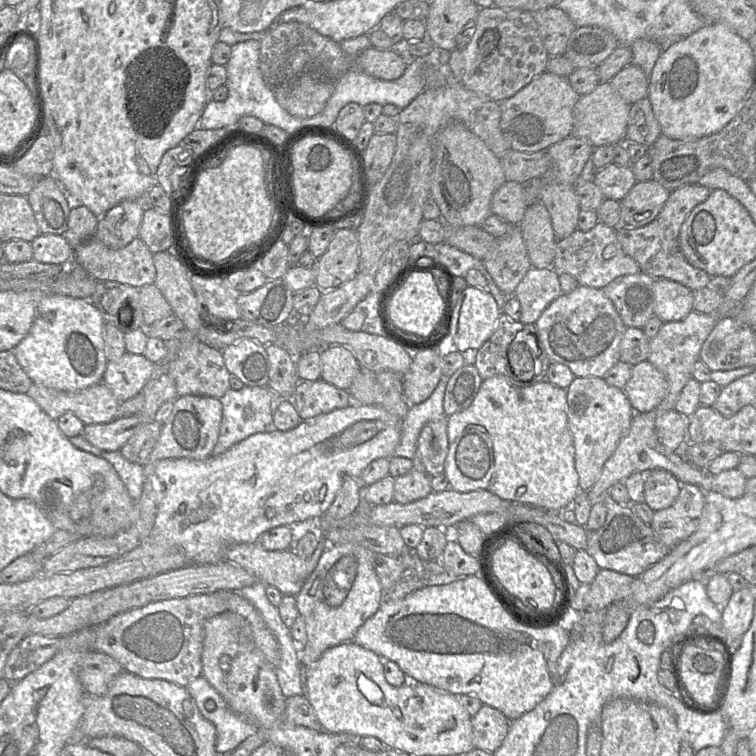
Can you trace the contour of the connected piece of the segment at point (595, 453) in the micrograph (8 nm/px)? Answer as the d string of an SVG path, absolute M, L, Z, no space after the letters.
M575 377L567 388L568 425L573 437L580 491L589 491L596 483L604 464L628 433L634 415L624 390L609 385L604 378Z

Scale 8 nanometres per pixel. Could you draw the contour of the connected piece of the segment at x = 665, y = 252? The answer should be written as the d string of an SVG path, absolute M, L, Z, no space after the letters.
M699 183L682 186L671 192L662 211L651 223L639 228L618 226L616 235L625 254L637 262L642 272L654 279L665 278L676 281L693 292L709 287L711 276L691 265L681 252L680 230L691 211L704 202L710 193L711 189Z

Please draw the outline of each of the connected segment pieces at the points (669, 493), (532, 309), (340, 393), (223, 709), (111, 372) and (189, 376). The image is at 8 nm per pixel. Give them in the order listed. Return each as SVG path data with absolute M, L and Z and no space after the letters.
M655 469L645 474L645 502L653 511L670 507L678 498L681 483L670 472Z
M532 267L512 295L521 305L519 321L523 324L535 324L550 303L561 295L558 273L553 268Z
M323 379L301 380L291 401L303 420L345 408L353 403L348 390L340 389Z
M203 675L194 679L186 688L202 716L216 728L215 749L219 755L228 755L258 731L254 723L229 708Z
M126 351L120 359L107 362L102 382L123 402L136 396L153 378L156 370L157 365L144 354Z
M200 341L185 345L165 366L164 371L174 379L178 396L195 395L220 399L230 388L231 374L225 366L222 350Z

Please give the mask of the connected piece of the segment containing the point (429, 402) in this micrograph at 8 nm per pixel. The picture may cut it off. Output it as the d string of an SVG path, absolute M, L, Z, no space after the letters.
M442 375L431 396L422 403L410 405L409 412L401 421L401 439L393 456L413 459L419 434L424 425L434 419L448 418L444 412L444 395L449 381Z

